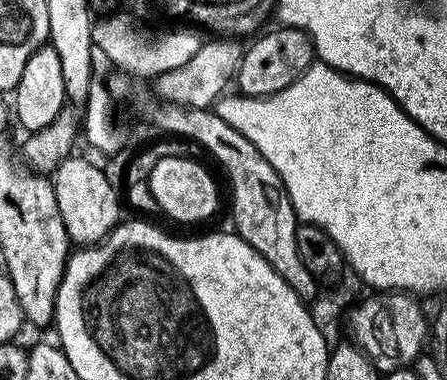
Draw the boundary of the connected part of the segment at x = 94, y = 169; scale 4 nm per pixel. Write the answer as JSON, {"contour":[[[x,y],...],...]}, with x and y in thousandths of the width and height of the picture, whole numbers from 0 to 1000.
{"contour":[[[159,411],[145,416],[125,442],[116,461],[121,505],[125,511],[125,547],[134,547],[134,579],[143,579],[148,618],[157,624],[159,639],[190,653],[210,645],[213,637],[226,637],[255,608],[255,597],[266,592],[264,532],[268,542],[266,503],[251,484],[242,484],[242,463],[226,434],[208,437],[192,416]]]}

